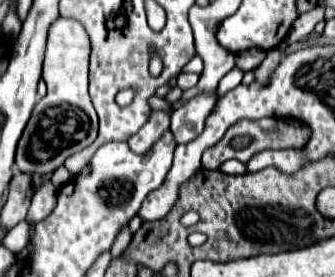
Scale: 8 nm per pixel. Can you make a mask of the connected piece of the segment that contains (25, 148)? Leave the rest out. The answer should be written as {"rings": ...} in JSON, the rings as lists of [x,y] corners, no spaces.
{"rings":[[[56,19],[48,31],[42,73],[48,93],[36,103],[16,149],[16,165],[22,173],[32,177],[54,173],[70,155],[82,151],[96,139],[98,117],[88,95],[88,57],[90,39],[84,27],[74,19]]]}

